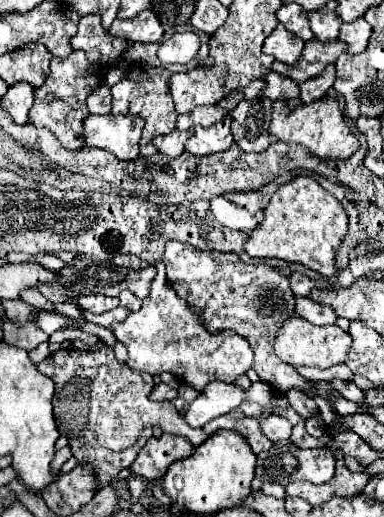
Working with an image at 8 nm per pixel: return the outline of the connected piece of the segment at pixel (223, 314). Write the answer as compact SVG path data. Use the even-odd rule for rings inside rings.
M168 241L164 251L164 265L166 265L166 279L172 283L176 293L182 299L188 299L188 303L198 305L204 311L206 327L210 331L236 331L238 335L244 335L254 349L254 363L252 369L258 373L258 377L272 385L274 391L280 395L286 395L288 389L298 387L308 397L320 395L328 401L334 413L334 421L330 423L330 429L336 431L350 431L344 427L338 419L342 415L336 411L334 401L340 397L338 391L328 381L320 381L312 385L306 377L302 377L292 365L280 361L272 349L274 337L278 327L290 317L294 317L294 293L290 289L288 277L284 277L276 267L270 265L246 265L240 261L236 253L218 253L218 251L198 251L190 245Z

